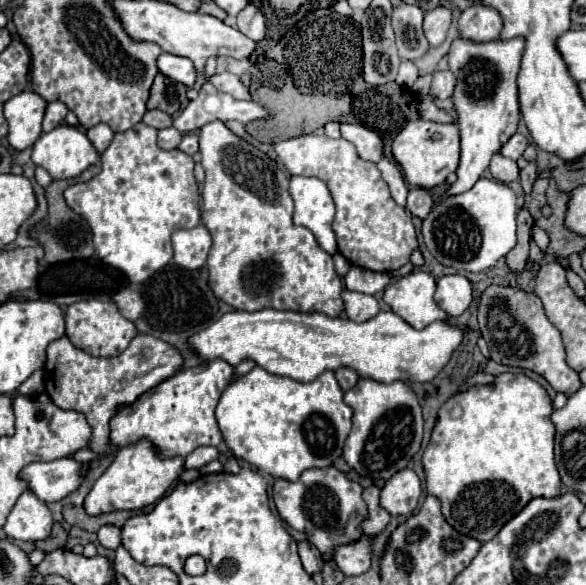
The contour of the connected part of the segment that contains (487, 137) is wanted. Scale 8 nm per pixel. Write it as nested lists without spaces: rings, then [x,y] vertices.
[[[458,37],[452,43],[452,49],[448,53],[448,63],[450,71],[456,75],[458,81],[452,99],[458,111],[462,155],[460,155],[460,165],[456,169],[456,181],[446,189],[442,199],[472,189],[474,183],[488,169],[492,155],[498,153],[500,147],[516,133],[520,121],[516,75],[520,69],[522,51],[524,51],[522,37],[508,41],[488,41],[488,43],[474,43]]]

